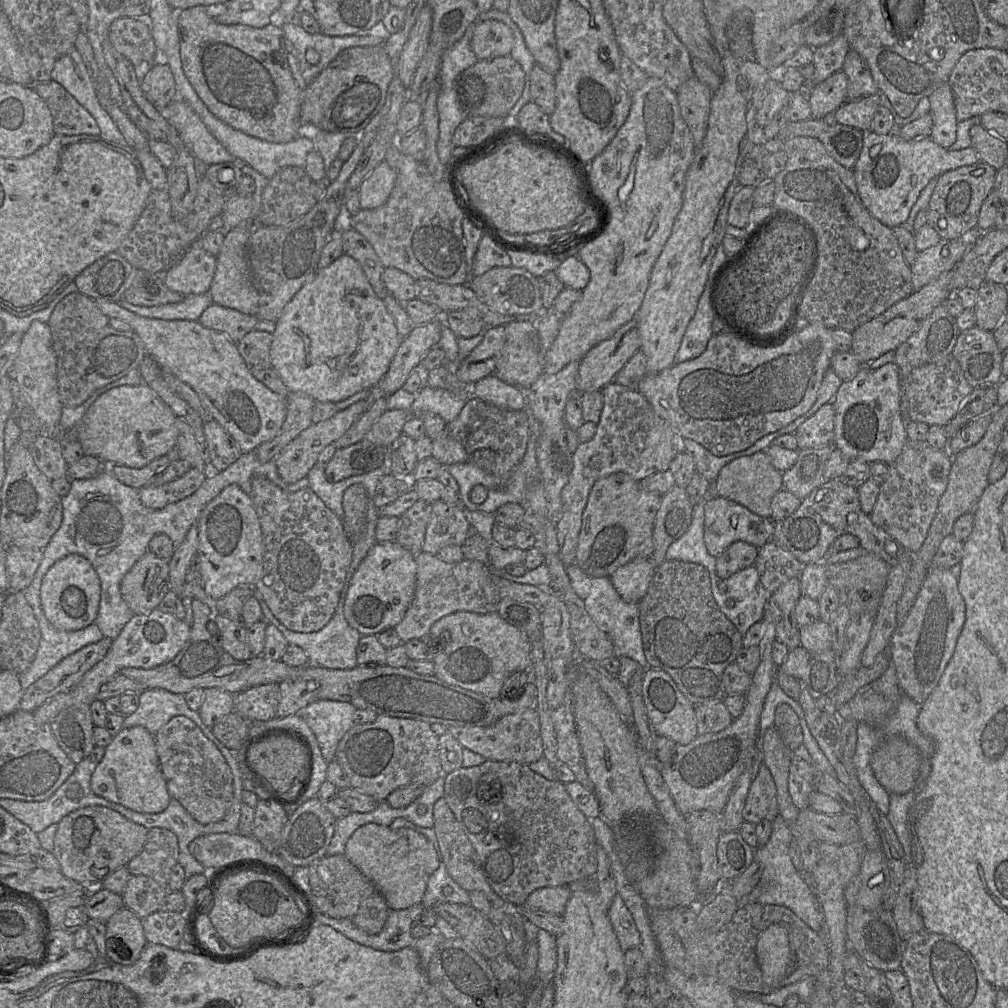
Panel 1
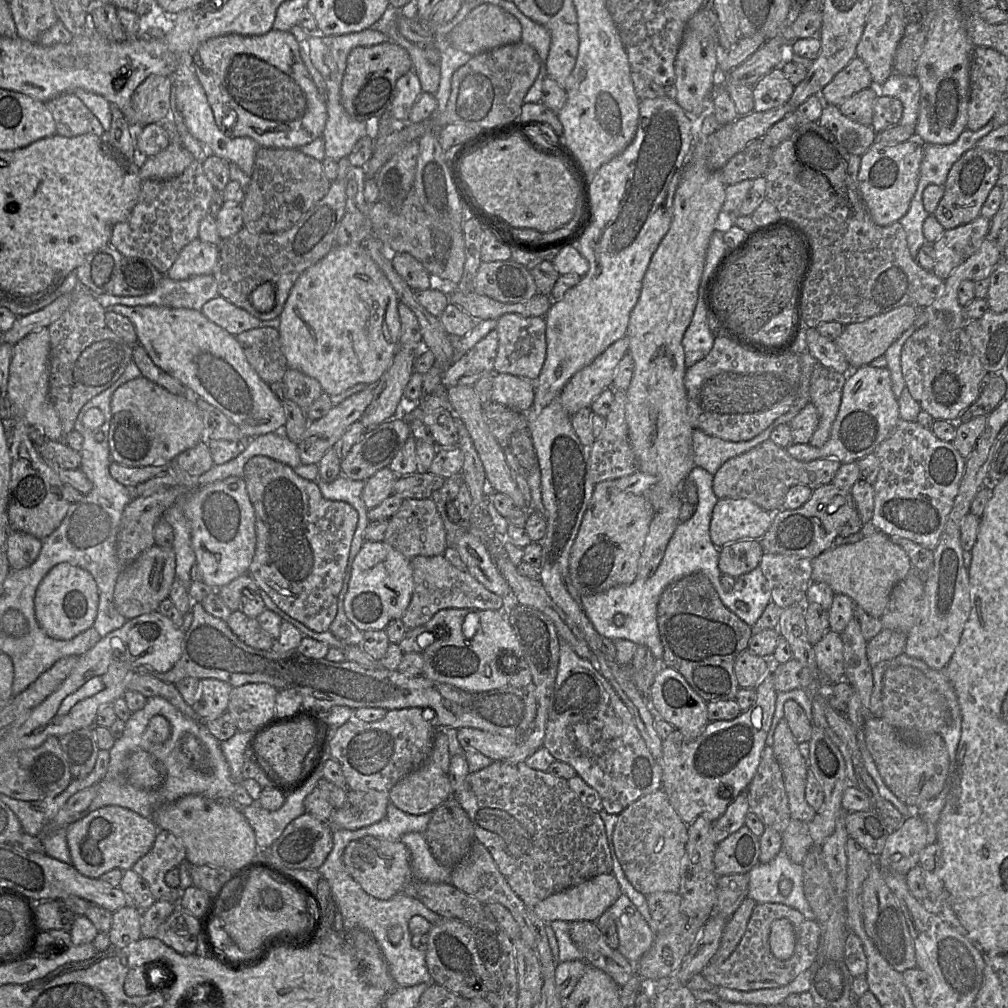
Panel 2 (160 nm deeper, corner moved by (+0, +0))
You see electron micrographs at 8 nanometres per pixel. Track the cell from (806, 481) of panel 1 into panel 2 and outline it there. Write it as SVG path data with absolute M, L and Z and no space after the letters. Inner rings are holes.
M817 364L810 379L810 401L819 412L819 424L809 444L822 447L829 439L837 416L847 374Z

